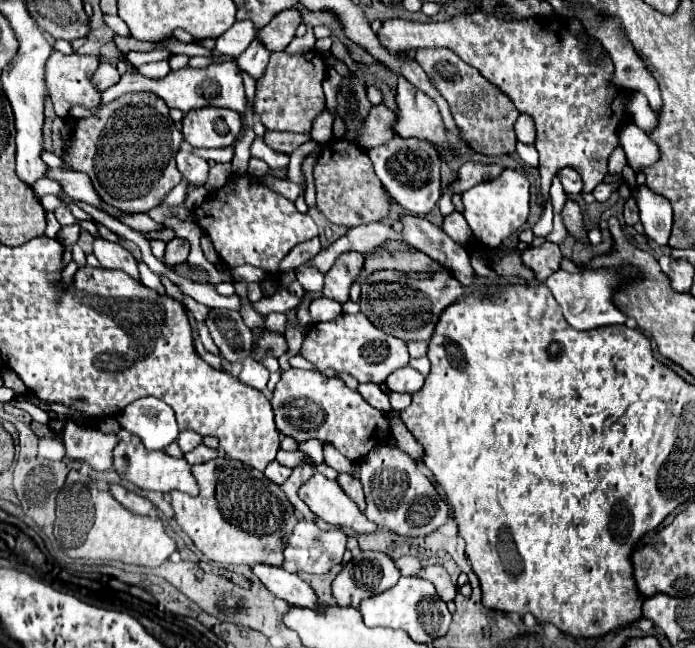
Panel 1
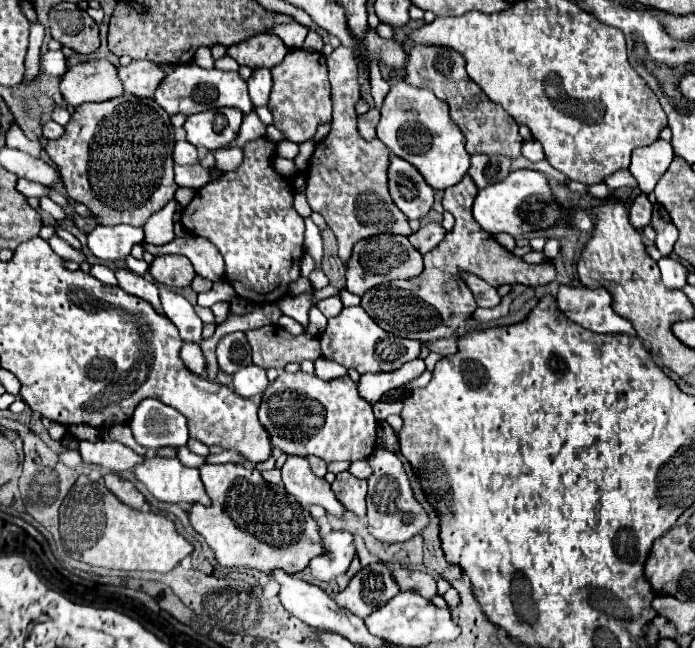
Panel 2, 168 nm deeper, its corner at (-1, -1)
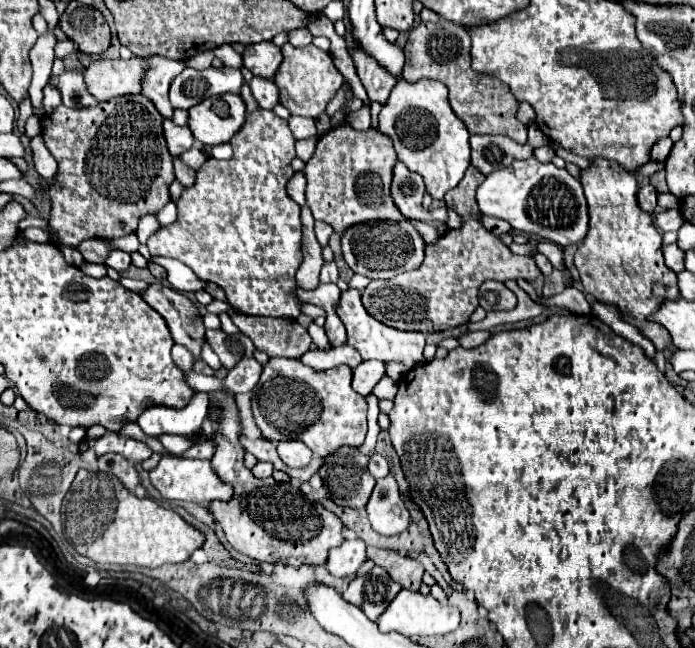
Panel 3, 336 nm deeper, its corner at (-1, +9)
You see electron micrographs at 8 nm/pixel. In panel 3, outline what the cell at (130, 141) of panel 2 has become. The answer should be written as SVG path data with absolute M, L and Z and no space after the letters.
M143 94L113 98L85 110L59 106L43 118L45 146L59 164L57 186L51 188L49 226L59 234L61 244L75 248L87 238L121 238L137 230L137 222L143 214L157 214L171 200L169 184L175 180L173 156L167 150L161 122L163 116Z

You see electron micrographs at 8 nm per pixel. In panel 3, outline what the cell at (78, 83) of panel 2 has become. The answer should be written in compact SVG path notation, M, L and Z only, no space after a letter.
M137 56L131 60L99 58L83 70L85 86L99 102L125 94L137 94L141 92L141 76L145 66L145 58Z

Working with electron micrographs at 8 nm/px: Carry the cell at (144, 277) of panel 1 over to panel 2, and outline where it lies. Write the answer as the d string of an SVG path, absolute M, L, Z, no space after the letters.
M161 288L161 304L163 310L167 314L167 318L177 326L183 342L193 342L193 344L201 344L201 330L203 330L203 322L197 316L195 308L177 292Z

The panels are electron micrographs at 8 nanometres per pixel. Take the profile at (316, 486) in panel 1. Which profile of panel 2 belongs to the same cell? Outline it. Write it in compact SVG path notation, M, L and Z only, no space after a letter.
M287 456L287 462L281 468L283 472L283 484L285 490L295 496L303 506L313 506L319 504L323 506L329 514L333 516L343 516L345 508L341 502L333 496L331 486L323 480L317 478L311 468L309 460L303 456Z

